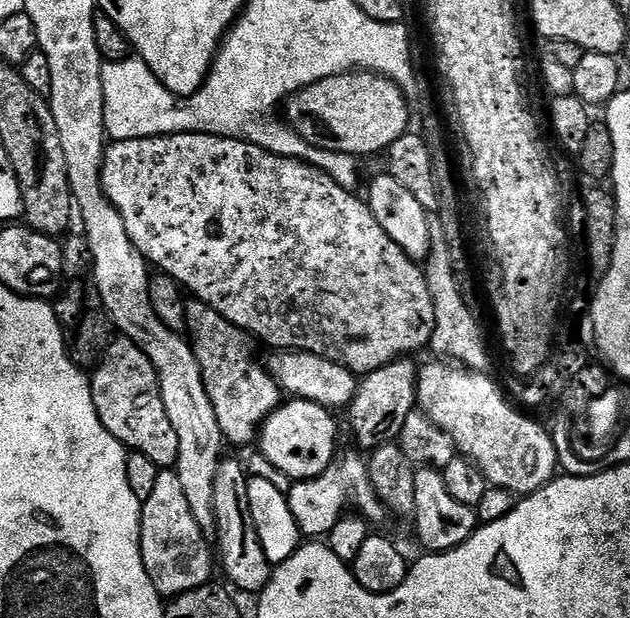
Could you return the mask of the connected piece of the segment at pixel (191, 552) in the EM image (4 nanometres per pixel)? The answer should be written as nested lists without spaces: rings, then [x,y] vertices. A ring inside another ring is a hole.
[[[163,469],[151,495],[143,504],[143,553],[159,594],[164,597],[183,595],[212,582],[211,574],[217,571],[217,555],[207,544],[207,535],[195,516],[197,510],[187,484],[178,470]]]

